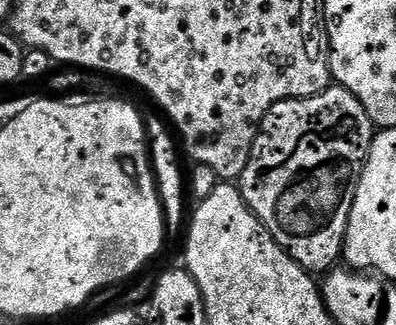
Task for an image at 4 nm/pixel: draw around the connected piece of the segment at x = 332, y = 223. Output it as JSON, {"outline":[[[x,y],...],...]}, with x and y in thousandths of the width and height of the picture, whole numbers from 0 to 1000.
{"outline":[[[856,262],[826,268],[811,292],[780,305],[712,311],[657,375],[631,495],[606,535],[601,572],[621,631],[657,671],[692,742],[702,742],[707,763],[780,840],[826,840],[861,806],[884,643],[942,412],[944,382],[924,335]]]}

